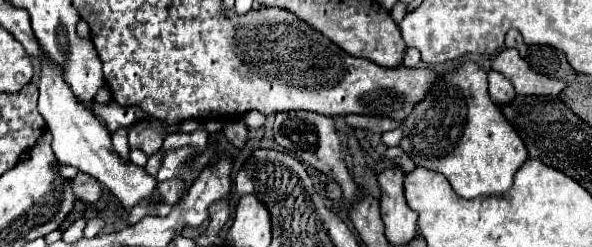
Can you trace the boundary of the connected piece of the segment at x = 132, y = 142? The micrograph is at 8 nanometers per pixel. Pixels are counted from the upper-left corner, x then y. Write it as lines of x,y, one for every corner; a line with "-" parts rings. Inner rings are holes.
147,117
143,125
137,125
135,129
129,129
129,147
139,149
145,155
153,155
161,149
165,139
165,131
161,123
153,117

